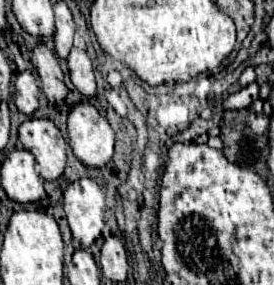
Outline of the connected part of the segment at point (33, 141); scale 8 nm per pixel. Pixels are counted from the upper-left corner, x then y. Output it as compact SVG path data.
M30 118L18 128L24 150L36 158L36 172L44 180L56 180L64 172L66 142L60 130L48 118Z

